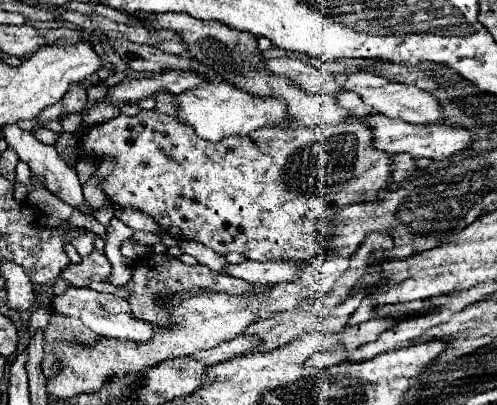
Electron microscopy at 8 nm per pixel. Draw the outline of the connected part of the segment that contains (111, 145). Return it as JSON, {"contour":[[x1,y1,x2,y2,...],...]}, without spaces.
{"contour":[[141,111,135,117,127,117,127,115,117,115,107,123,101,125,93,125,91,129,87,129,83,133,83,137,79,139,79,155,89,155,93,159,101,159,103,155,111,155,115,159,115,169,113,173,101,183,103,191,107,193,107,197,121,207,133,207,139,209,147,215,151,215,155,219,155,223,161,227,161,231,169,233,171,237,175,237,177,241,195,241,201,243,221,255,227,255,231,251,237,251,241,255,245,255,247,259,253,261,271,261,271,259,283,259,283,261,311,261,313,257,317,257,317,253,321,253,323,249,327,251,329,245,321,245,321,237,317,235,317,221,323,215,331,215,333,211,337,211,337,207,345,207,345,205,353,205,353,203,365,203,365,201,377,201,379,197,383,197,389,191,389,183,387,179,391,177,391,165,393,165,393,155,379,151,373,147,373,129,363,121,363,119,355,119,349,123,341,123,341,125,319,125,319,127,293,127,293,129,257,129,249,135,229,135,217,143,213,141,205,141,199,139,193,131,193,127,189,129,189,125,185,125,179,117,169,117,157,111]]}

